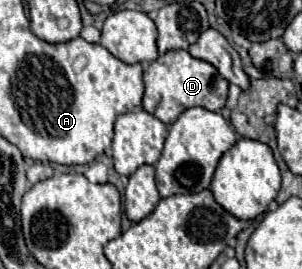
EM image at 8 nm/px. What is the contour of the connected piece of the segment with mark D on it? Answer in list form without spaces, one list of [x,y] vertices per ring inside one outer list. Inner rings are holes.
[[[181,49],[163,53],[153,63],[147,63],[143,71],[143,83],[145,83],[143,109],[155,115],[165,125],[171,125],[189,107],[219,111],[227,101],[227,87],[229,87],[229,83],[223,77],[219,77],[213,65],[199,61]]]

